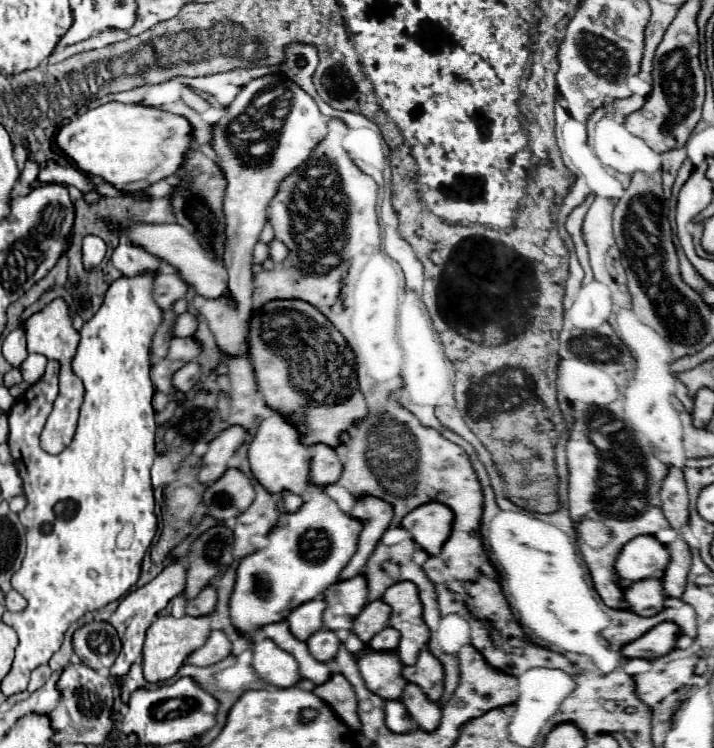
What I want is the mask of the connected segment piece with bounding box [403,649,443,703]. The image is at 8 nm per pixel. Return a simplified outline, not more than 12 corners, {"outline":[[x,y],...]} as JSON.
{"outline":[[427,649],[403,677],[431,701],[443,693],[443,667]]}

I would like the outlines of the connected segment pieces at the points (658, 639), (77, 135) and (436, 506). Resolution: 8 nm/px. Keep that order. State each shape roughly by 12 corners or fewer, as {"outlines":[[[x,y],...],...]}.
{"outlines":[[[661,623],[623,647],[623,657],[659,659],[679,637],[675,623]],[[105,103],[71,119],[57,149],[121,191],[177,173],[181,115]],[[425,503],[401,527],[431,557],[451,533],[453,513]]]}

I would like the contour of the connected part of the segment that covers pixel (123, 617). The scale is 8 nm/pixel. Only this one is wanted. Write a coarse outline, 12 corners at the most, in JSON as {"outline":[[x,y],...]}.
{"outline":[[179,561],[131,591],[107,623],[121,655],[109,669],[121,679],[141,659],[147,627],[185,589]]}

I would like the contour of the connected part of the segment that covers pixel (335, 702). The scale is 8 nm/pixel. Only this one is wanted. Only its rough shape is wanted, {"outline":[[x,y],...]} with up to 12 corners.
{"outline":[[341,673],[317,685],[353,731],[359,731],[355,691]]}

